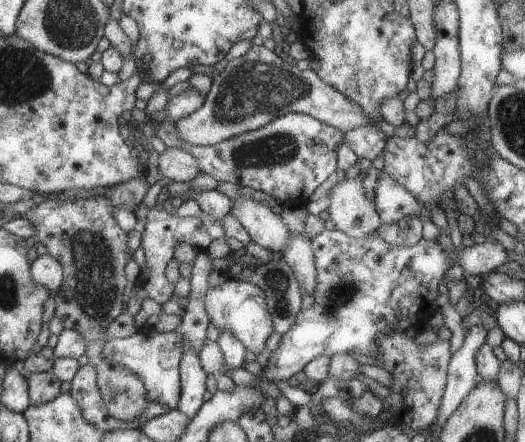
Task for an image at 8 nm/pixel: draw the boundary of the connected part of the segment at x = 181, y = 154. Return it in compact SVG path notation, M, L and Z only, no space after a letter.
M167 147L159 160L160 176L169 178L177 183L193 181L202 173L198 161L184 149Z

